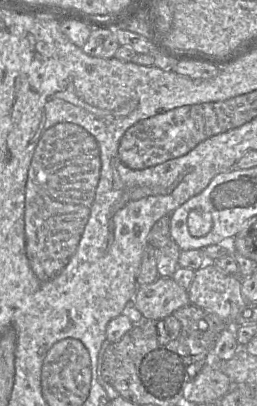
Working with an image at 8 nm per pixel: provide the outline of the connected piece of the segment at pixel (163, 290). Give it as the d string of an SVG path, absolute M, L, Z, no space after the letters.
M159 277L154 282L138 286L133 297L144 319L161 320L190 304L188 290L172 277Z

